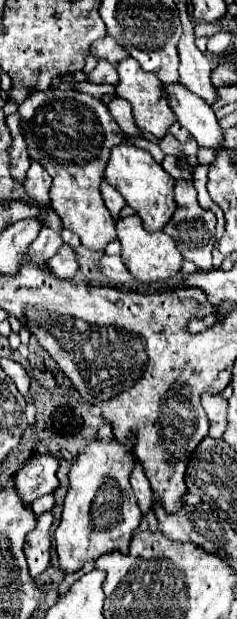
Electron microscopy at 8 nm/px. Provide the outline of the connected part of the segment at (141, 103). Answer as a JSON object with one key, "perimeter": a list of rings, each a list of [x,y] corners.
{"perimeter":[[[125,58],[117,64],[117,72],[119,72],[119,84],[115,86],[115,94],[119,98],[125,98],[131,108],[133,108],[133,116],[135,116],[135,124],[139,130],[153,134],[157,140],[161,140],[167,134],[167,128],[175,122],[175,114],[167,102],[167,98],[163,96],[161,90],[161,80],[157,76],[151,76],[147,72],[141,70],[139,62],[135,58]]]}

